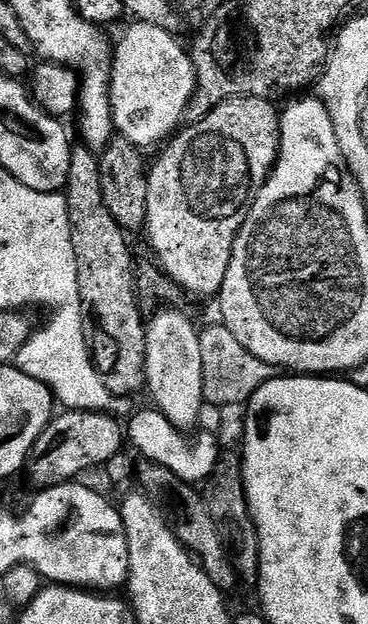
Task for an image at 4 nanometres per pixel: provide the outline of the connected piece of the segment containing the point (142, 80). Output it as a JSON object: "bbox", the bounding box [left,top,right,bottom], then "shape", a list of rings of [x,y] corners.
{"bbox":[108,23,196,147],"shape":[[[132,23],[120,46],[115,46],[112,58],[112,75],[108,83],[112,124],[119,136],[137,147],[163,142],[181,124],[196,86],[189,58],[185,54],[183,57],[178,50],[172,49],[170,42],[160,37],[163,37],[162,30],[158,26]]]}

